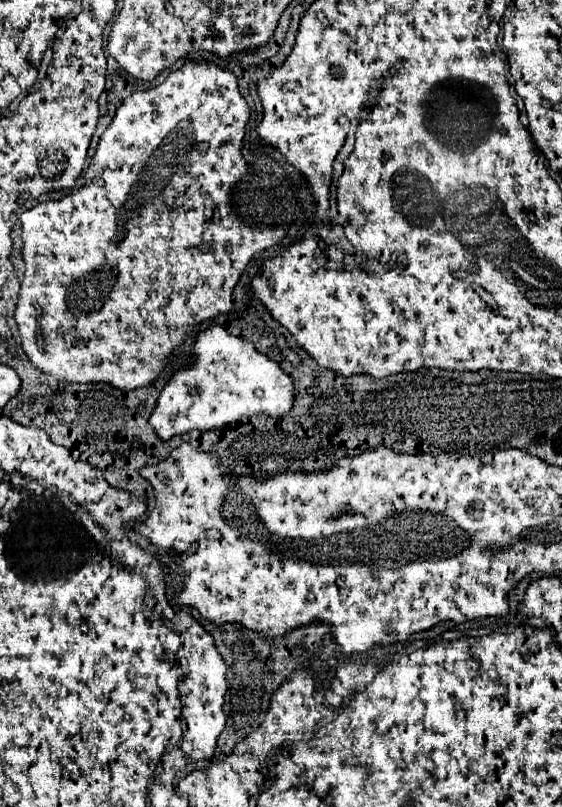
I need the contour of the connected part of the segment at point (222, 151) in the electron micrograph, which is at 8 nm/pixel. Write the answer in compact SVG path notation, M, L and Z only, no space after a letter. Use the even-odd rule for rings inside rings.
M187 60L179 70L171 72L163 84L149 88L149 90L137 90L121 102L113 122L109 124L109 128L103 132L99 140L97 152L93 156L95 160L91 162L85 174L85 184L79 190L63 196L61 200L49 200L49 204L47 202L37 204L35 208L19 216L25 278L19 290L15 322L19 326L21 346L25 348L29 362L37 370L57 380L71 382L71 384L107 382L119 390L133 390L133 388L149 386L165 372L173 352L183 346L185 338L195 330L197 324L233 310L233 288L237 286L239 276L243 274L253 254L263 252L269 246L281 242L289 230L287 224L269 226L265 222L253 222L251 218L241 216L239 206L233 202L235 186L241 182L243 176L251 174L249 164L241 156L243 126L247 122L249 122L249 106L239 92L235 74L207 60L199 60L199 62Z

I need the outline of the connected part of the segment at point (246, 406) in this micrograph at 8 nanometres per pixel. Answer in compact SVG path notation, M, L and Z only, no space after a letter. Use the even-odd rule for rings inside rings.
M223 326L203 330L197 336L193 354L195 362L173 374L157 400L153 416L149 418L151 428L161 440L169 440L191 430L207 432L225 428L233 422L245 422L257 414L275 418L291 412L295 404L293 378L287 376L277 362L257 352L253 344L229 334Z

